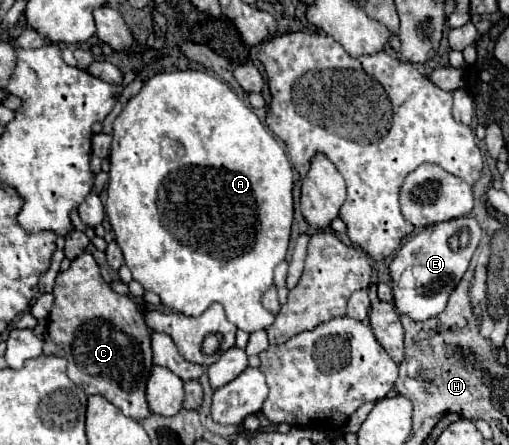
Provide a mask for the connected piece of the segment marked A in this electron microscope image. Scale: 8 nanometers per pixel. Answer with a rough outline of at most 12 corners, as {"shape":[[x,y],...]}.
{"shape":[[215,75],[113,123],[105,211],[165,307],[247,333],[293,169]]}

